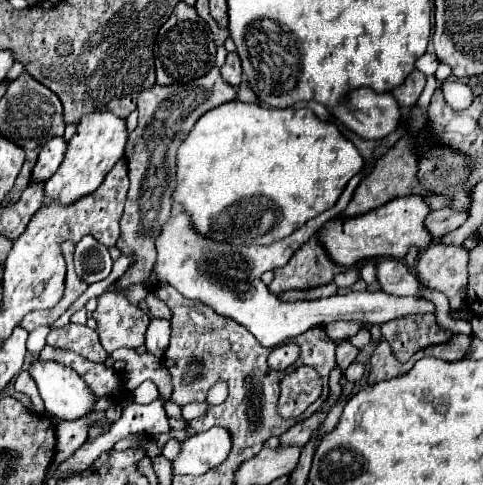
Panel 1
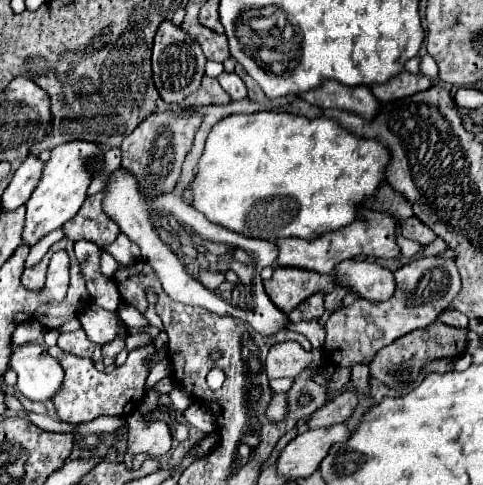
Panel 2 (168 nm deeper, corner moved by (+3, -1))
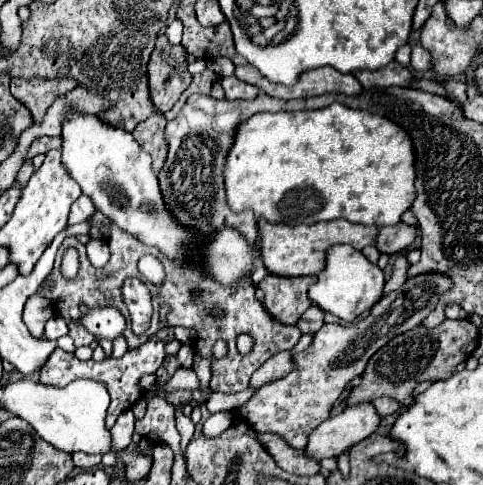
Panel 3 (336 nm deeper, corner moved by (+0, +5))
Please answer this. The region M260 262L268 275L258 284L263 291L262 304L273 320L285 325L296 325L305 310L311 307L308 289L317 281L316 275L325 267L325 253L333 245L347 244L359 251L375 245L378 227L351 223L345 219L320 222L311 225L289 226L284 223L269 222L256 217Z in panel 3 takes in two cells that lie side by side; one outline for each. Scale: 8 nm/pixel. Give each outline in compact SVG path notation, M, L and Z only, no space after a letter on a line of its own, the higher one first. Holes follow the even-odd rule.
M256 217L260 262L271 275L278 277L316 276L325 267L325 253L333 245L347 244L359 251L375 245L378 227L351 223L345 219L320 222L311 225L289 226L284 223L269 222Z
M268 274L258 284L263 291L262 304L273 320L285 325L296 325L305 310L311 307L308 289L316 276L278 277Z

